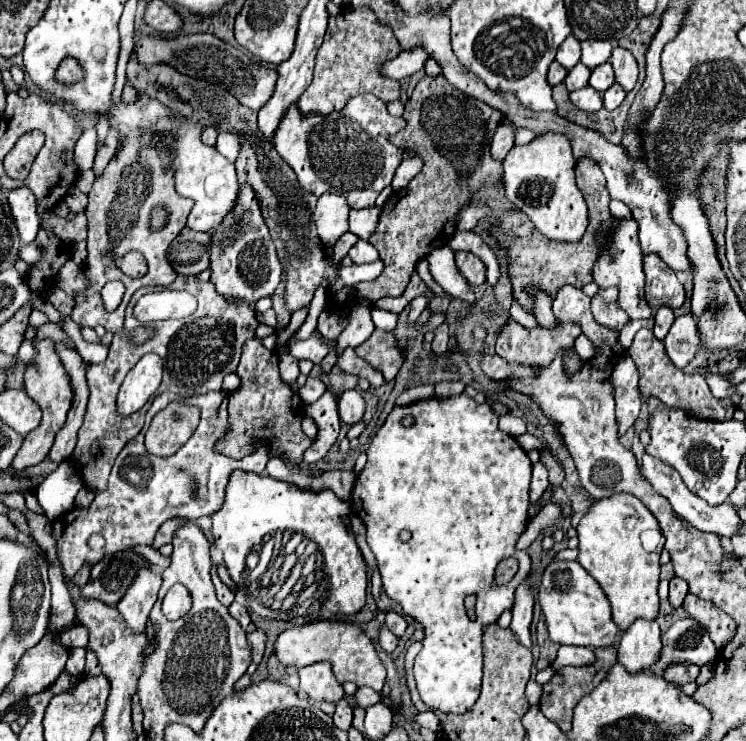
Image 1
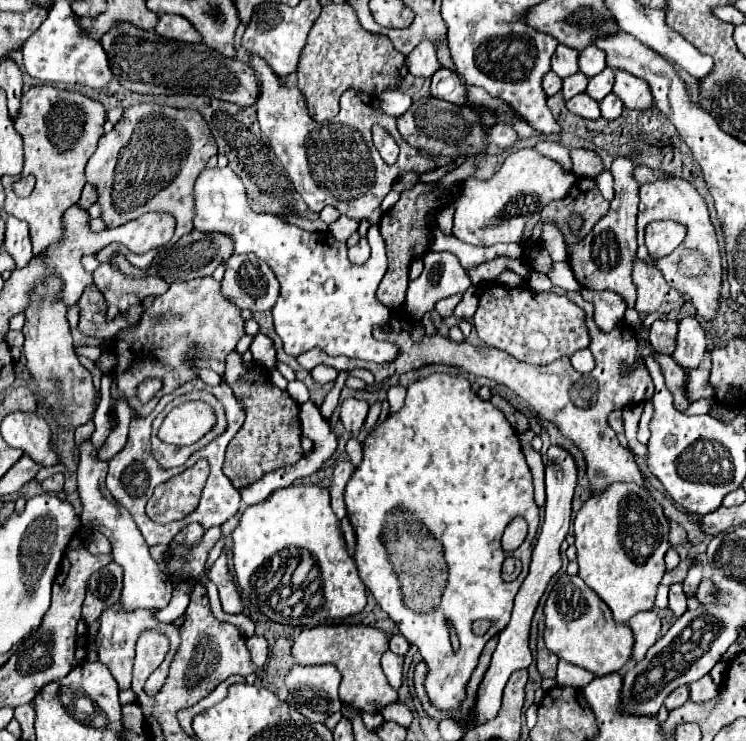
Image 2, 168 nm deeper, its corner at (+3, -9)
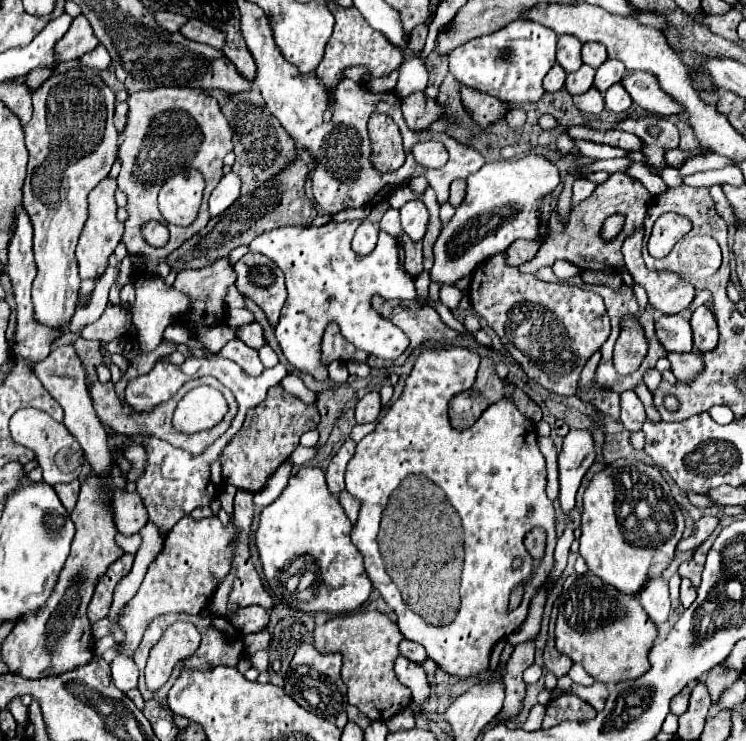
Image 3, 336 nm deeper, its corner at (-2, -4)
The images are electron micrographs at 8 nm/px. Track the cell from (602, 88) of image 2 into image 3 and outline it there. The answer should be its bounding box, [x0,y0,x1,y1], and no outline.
[594,59,626,93]

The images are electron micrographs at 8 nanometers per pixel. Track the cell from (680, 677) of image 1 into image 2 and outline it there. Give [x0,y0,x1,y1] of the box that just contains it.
[665,686,689,710]

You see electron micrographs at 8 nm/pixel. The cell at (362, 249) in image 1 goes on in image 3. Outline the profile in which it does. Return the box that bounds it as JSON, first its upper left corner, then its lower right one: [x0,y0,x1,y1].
[352,221,378,255]

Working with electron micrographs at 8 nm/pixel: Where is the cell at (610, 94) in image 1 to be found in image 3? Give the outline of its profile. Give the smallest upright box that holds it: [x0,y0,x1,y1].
[604,83,632,113]

